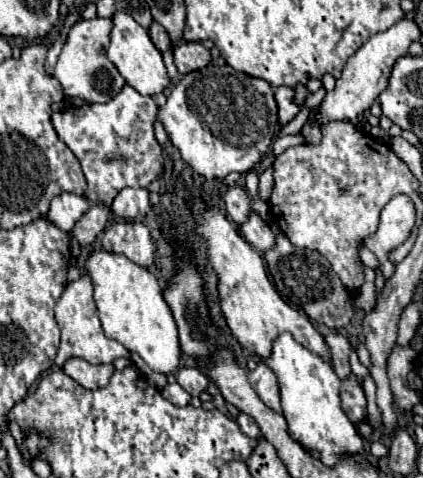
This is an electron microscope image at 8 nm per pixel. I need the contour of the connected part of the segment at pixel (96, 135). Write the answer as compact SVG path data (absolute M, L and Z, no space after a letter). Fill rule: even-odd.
M123 86L123 90L105 104L91 104L81 108L69 108L65 112L53 114L53 126L59 134L59 138L71 148L71 152L79 158L83 174L87 178L85 198L93 204L105 204L111 206L113 198L119 190L131 186L131 188L147 188L153 180L157 180L163 174L163 150L153 134L153 122L157 118L157 104L151 96L139 94L131 86Z

